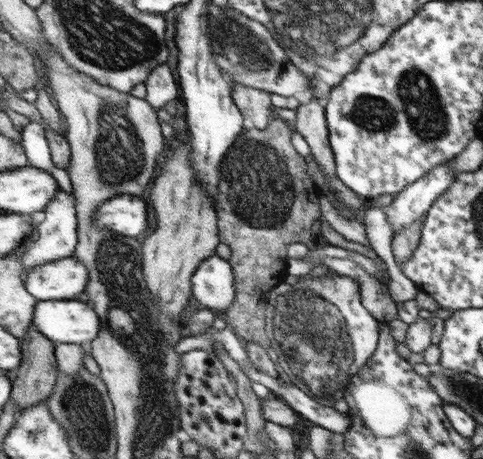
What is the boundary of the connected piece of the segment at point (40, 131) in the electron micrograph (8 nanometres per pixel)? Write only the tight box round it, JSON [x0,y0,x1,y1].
[22,121,74,193]

